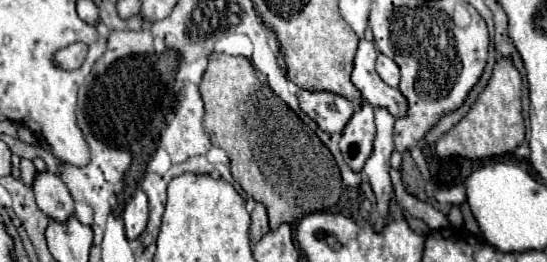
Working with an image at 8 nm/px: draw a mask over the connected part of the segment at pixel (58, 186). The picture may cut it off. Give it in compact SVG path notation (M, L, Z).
M47 169L37 173L33 181L33 193L35 193L39 209L47 217L55 221L65 221L73 215L73 199L69 195L67 185L61 181L59 175Z

